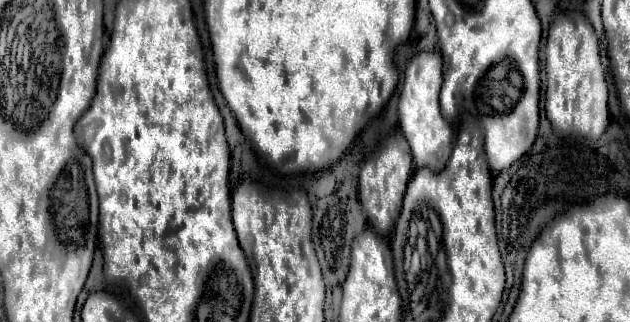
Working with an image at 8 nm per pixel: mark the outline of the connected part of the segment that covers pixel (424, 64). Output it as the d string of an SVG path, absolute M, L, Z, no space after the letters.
M439 48L423 50L407 62L403 90L399 98L399 126L411 146L413 162L417 168L429 166L431 170L443 170L453 150L453 128L441 114L439 106L441 84L443 84L443 62L439 62Z

